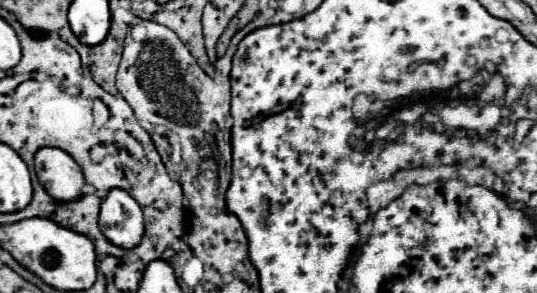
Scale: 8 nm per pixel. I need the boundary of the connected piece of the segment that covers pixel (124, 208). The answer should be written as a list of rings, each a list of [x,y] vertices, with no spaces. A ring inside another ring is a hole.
[[[121,188],[109,190],[101,200],[99,228],[115,246],[135,248],[145,230],[139,204]]]

